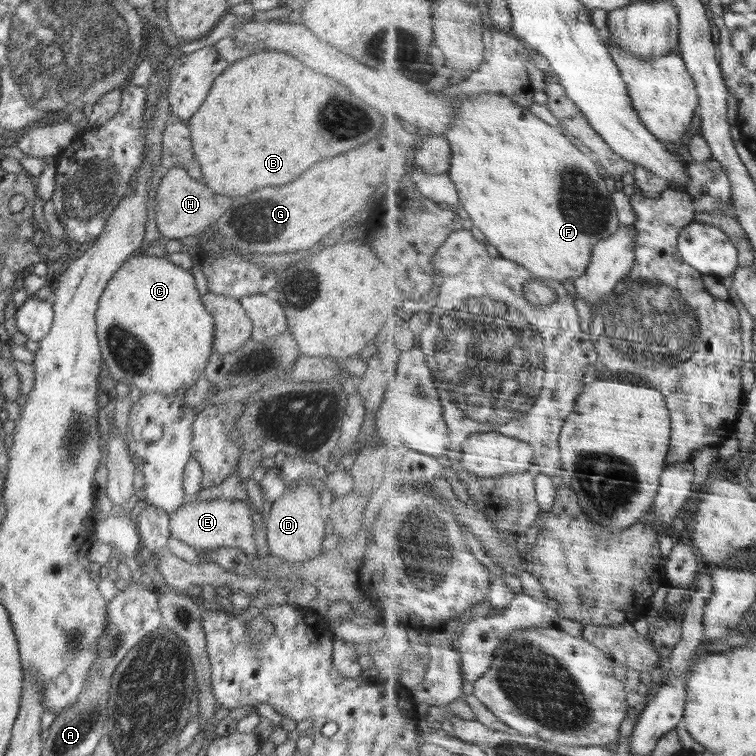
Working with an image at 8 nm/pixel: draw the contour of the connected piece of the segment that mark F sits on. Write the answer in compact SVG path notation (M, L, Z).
M484 93L466 97L457 108L456 120L452 128L446 132L445 137L452 143L453 159L452 168L449 170L452 180L456 183L461 194L461 206L470 214L475 229L483 237L483 240L498 248L502 257L508 257L523 264L538 279L554 279L564 282L572 279L576 282L583 277L591 267L596 245L602 240L619 231L623 226L619 217L619 208L616 206L613 192L610 192L606 184L606 174L601 164L596 162L596 156L575 142L562 128L550 126L547 120L538 118L533 108L524 108L514 102L512 97L504 93Z

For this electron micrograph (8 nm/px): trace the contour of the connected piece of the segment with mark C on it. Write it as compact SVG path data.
M141 251L127 258L112 276L99 298L96 328L103 360L112 378L142 393L170 394L189 388L205 372L213 350L215 325L201 301L194 277L169 262L166 256L148 256Z

